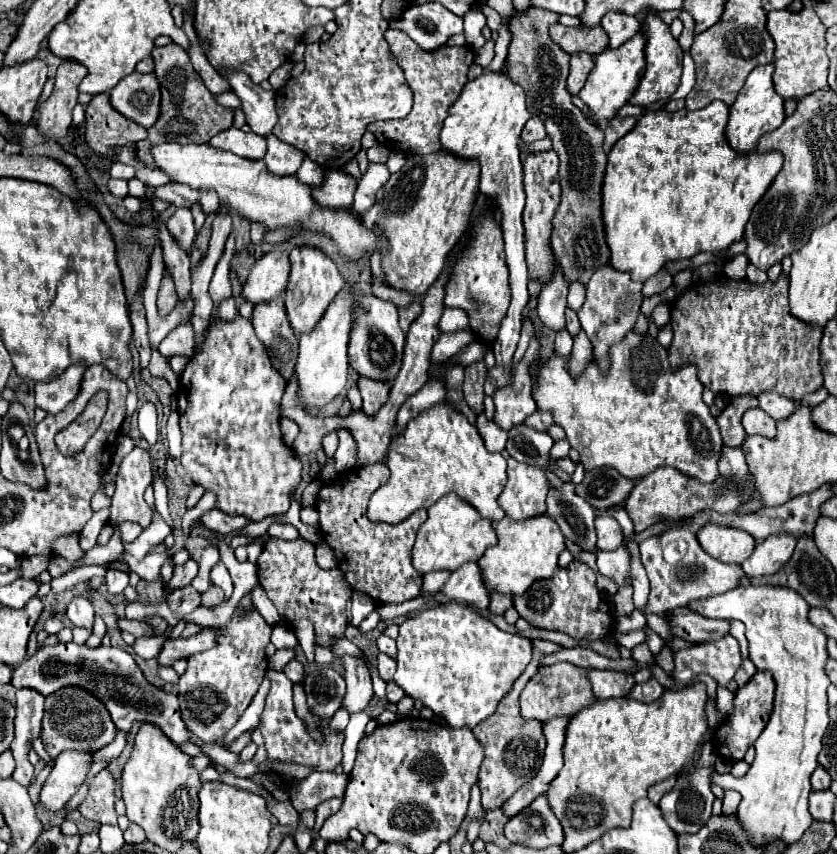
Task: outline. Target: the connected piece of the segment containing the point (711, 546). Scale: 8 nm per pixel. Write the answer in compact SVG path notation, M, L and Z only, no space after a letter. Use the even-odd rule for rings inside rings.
M708 523L696 533L698 543L702 549L724 563L742 563L750 557L754 549L754 537L742 529L736 527L724 527Z

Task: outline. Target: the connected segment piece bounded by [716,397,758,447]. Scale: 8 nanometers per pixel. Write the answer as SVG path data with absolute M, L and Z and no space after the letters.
M736 397L734 401L728 401L726 409L718 415L716 421L726 447L740 447L744 443L746 433L740 425L740 419L748 409L754 409L754 407L758 407L756 397Z

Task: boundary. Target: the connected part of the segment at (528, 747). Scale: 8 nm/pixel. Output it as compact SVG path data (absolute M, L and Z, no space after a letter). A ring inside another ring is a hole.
M536 639L532 643L532 659L526 669L514 683L514 689L502 699L502 705L498 705L498 713L494 713L494 717L488 717L486 721L482 721L482 725L476 725L472 731L476 735L476 739L482 743L484 751L486 751L486 759L480 767L480 791L482 791L482 807L484 811L490 809L498 809L512 793L516 793L524 783L528 783L540 769L542 759L544 759L544 747L546 747L546 739L544 739L544 729L540 721L526 721L520 715L520 693L524 689L524 685L537 673L544 655L557 652L562 649L562 645L556 645L552 641L544 641L544 639Z

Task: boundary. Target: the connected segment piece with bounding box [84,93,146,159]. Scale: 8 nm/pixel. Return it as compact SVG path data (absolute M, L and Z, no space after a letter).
M94 95L86 107L86 143L100 155L112 159L118 147L134 145L146 137L146 129L134 125L134 121L116 113L108 101L108 95Z

